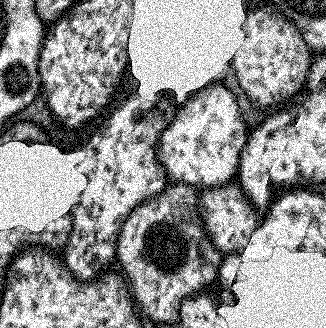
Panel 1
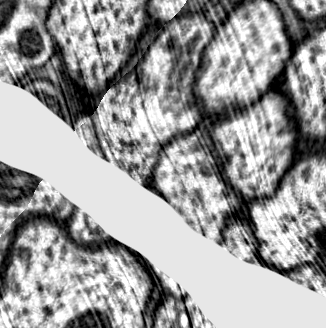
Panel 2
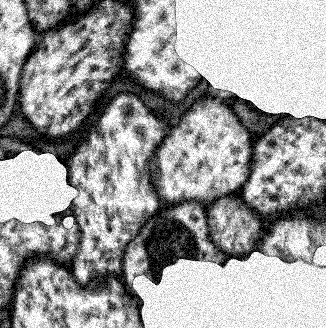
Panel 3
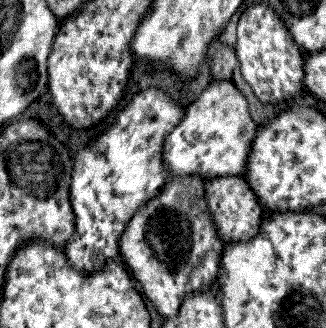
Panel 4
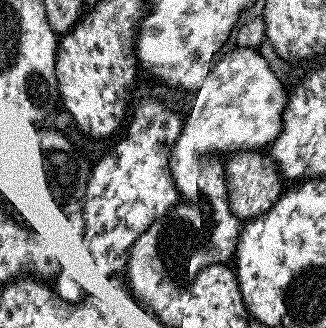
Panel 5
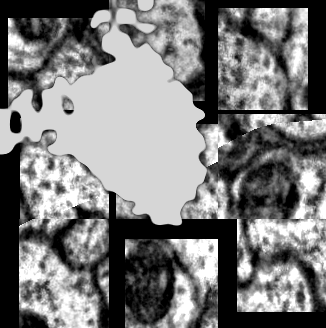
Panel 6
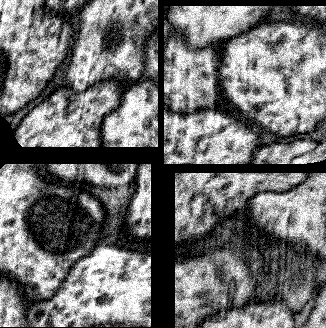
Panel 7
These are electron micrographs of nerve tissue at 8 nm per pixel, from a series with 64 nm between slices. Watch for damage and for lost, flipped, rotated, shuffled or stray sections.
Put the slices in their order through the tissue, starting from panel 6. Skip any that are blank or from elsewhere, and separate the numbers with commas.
6, 3, 5, 4, 1, 7, 2

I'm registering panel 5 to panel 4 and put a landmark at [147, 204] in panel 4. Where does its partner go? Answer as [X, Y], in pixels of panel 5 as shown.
[163, 209]

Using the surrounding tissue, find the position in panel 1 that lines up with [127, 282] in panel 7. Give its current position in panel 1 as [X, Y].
[116, 159]

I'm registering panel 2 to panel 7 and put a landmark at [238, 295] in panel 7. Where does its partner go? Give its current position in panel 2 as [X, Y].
[199, 50]

